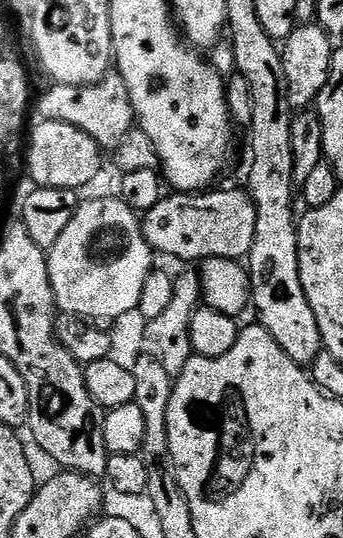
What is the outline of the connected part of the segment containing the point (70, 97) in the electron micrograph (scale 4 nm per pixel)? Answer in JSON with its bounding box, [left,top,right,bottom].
[40,74,134,150]

